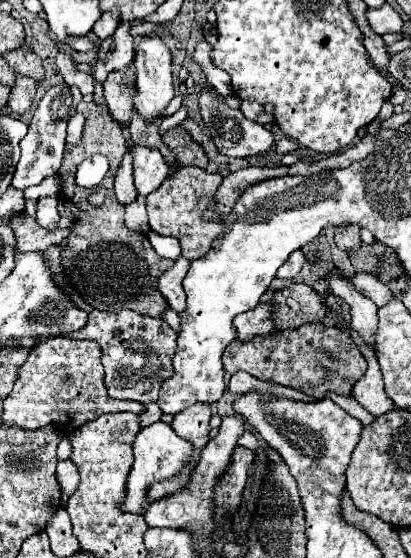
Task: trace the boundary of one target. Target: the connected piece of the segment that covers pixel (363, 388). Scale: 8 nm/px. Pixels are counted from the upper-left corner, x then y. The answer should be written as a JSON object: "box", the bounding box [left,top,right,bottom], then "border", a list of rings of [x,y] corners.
{"box":[346,324,394,416],"border":[[[346,324],[350,336],[356,340],[356,344],[360,346],[360,352],[364,354],[366,362],[368,362],[368,370],[366,374],[358,380],[358,384],[354,386],[354,392],[352,392],[352,398],[362,404],[368,412],[372,412],[374,416],[382,416],[386,412],[390,412],[394,408],[394,402],[386,396],[384,392],[384,382],[382,382],[382,372],[380,372],[380,366],[378,366],[378,360],[376,360],[376,354],[374,350],[362,340],[362,336],[350,326]]]}

